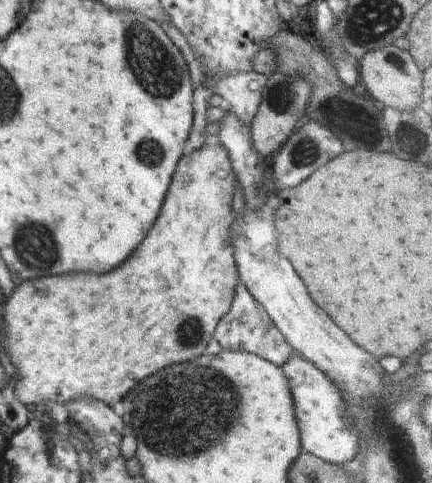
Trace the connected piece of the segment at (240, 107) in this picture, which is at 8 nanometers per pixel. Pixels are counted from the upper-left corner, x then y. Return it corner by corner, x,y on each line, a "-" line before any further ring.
238,70
226,74
213,83
213,93
217,93
229,102
239,120
250,122
258,111
263,85
267,76
252,70

